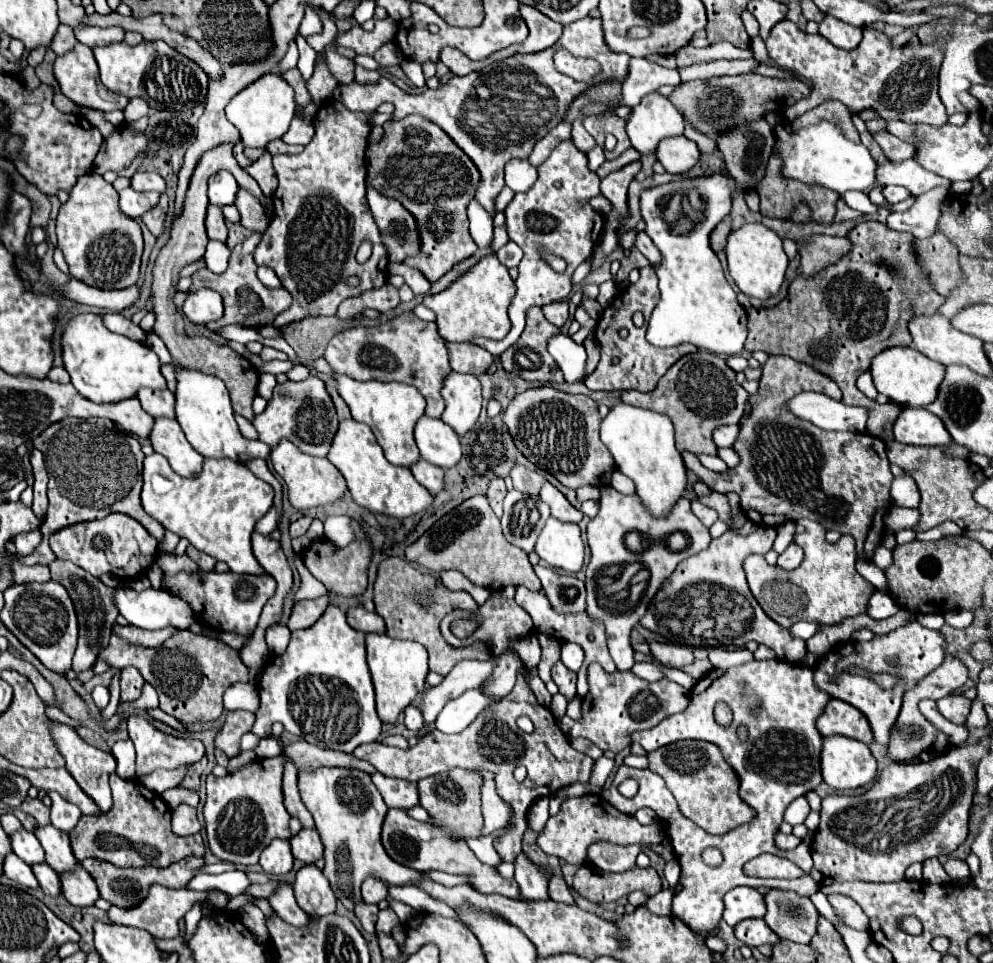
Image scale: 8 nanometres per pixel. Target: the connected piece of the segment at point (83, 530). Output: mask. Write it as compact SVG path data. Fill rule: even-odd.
M111 513L105 519L75 523L67 529L59 529L51 533L49 543L59 559L73 561L95 577L109 573L121 581L145 575L157 559L157 541L147 533L147 529L139 521L123 513Z

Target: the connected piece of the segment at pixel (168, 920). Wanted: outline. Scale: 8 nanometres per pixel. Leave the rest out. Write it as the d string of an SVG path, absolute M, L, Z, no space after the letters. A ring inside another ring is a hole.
M151 885L147 897L129 909L121 909L121 907L111 907L109 909L109 917L113 923L123 923L129 927L137 927L137 929L145 929L147 933L151 933L153 937L159 939L173 939L179 933L179 921L181 917L191 909L191 905L199 899L199 893L189 891L189 889L169 889L163 885Z

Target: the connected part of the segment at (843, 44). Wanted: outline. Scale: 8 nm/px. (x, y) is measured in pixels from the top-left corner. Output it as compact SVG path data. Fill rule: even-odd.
M825 15L821 25L819 25L819 33L823 33L823 37L827 37L833 45L841 47L841 49L855 49L861 41L861 27L855 25L847 25L845 21L833 17L833 15Z

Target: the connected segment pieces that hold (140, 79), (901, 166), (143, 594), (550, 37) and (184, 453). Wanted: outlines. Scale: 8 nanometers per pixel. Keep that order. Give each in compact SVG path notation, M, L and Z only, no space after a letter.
M143 41L137 47L129 47L127 43L117 43L117 45L109 45L109 47L95 47L93 49L95 59L99 63L99 77L101 83L109 89L115 91L119 95L125 95L127 99L133 97L147 97L147 73L151 69L155 69L155 65L159 65L159 61L163 61L163 57L167 59L175 59L181 63L181 55L171 49L165 41Z
M907 159L901 163L879 163L879 177L875 185L901 185L907 187L911 195L923 195L925 191L931 191L935 187L951 187L951 181L925 171L923 167L915 165L913 159Z
M123 589L115 593L115 605L131 625L141 629L155 631L169 625L183 629L195 621L191 605L165 589Z
M521 5L521 15L523 15L527 27L529 27L529 37L521 45L511 45L511 47L499 51L499 59L511 57L515 53L539 53L543 49L549 49L559 41L559 37L563 33L561 23L549 19L547 15L543 15L535 7Z
M159 417L155 419L151 445L157 453L161 453L171 469L181 477L197 477L203 469L203 457L191 447L181 425L175 419Z

